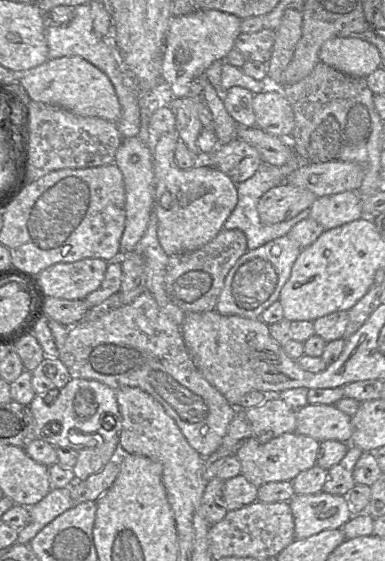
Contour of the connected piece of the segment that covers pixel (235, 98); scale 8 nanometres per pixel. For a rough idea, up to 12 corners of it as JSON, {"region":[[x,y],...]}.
{"region":[[233,86],[223,92],[230,116],[244,127],[256,126],[253,94]]}

